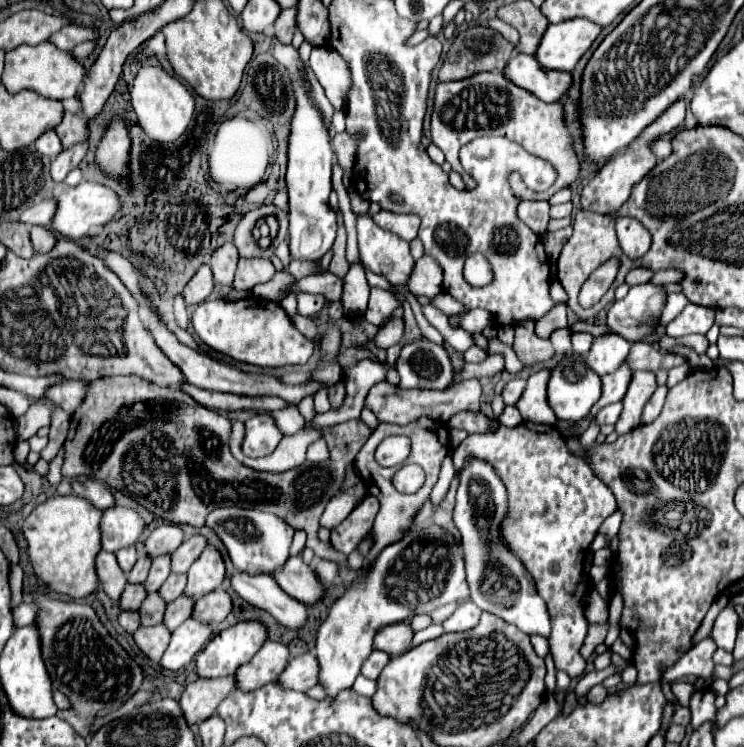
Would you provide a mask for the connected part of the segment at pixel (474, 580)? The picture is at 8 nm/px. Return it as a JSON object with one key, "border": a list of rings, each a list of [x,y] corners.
{"border":[[[470,456],[460,470],[460,486],[456,494],[456,508],[454,508],[454,526],[462,536],[462,550],[466,562],[466,576],[470,586],[470,600],[484,612],[490,612],[508,624],[514,624],[518,630],[526,634],[542,634],[548,638],[550,634],[550,616],[546,612],[544,600],[538,596],[532,576],[526,572],[522,560],[512,552],[502,536],[502,522],[508,516],[508,492],[500,476],[496,474],[494,466],[486,460]]]}

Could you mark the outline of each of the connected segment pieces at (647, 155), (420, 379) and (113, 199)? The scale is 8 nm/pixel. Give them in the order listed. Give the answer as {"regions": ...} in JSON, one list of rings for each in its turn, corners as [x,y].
{"regions":[[[[680,100],[678,104],[674,104],[674,108],[670,108],[670,112],[666,112],[666,116],[662,116],[662,120],[658,120],[658,124],[650,124],[650,128],[646,128],[646,132],[642,132],[642,136],[638,140],[634,140],[634,144],[630,144],[630,148],[626,148],[626,152],[616,154],[612,160],[608,160],[602,170],[582,188],[582,208],[598,212],[598,214],[614,214],[630,196],[632,186],[642,180],[654,166],[656,166],[656,156],[650,152],[648,144],[656,138],[660,138],[662,134],[674,132],[682,122],[684,122],[684,114],[686,114],[686,104],[684,100]]],[[[422,336],[412,342],[400,342],[400,346],[396,370],[402,388],[448,390],[454,386],[456,370],[444,344]]],[[[82,182],[76,188],[60,184],[54,192],[54,196],[58,200],[58,212],[56,212],[50,226],[56,232],[60,232],[62,236],[68,236],[72,240],[76,240],[80,236],[88,236],[88,234],[100,230],[106,222],[110,222],[122,210],[120,196],[114,194],[114,190],[110,190],[110,188],[106,188],[98,182]]]]}

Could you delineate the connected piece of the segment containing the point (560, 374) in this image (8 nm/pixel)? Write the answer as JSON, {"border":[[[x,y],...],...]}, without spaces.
{"border":[[[564,356],[552,370],[550,380],[546,384],[546,396],[548,404],[556,416],[556,420],[564,422],[578,422],[580,418],[588,416],[592,404],[600,396],[600,376],[594,376],[590,368],[586,368],[586,362],[580,360],[580,356]]]}

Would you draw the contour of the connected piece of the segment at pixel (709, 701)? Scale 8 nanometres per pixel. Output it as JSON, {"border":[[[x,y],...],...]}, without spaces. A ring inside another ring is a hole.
{"border":[[[696,690],[690,696],[690,712],[692,712],[692,726],[694,728],[698,728],[706,720],[716,722],[714,694],[710,690]]]}

